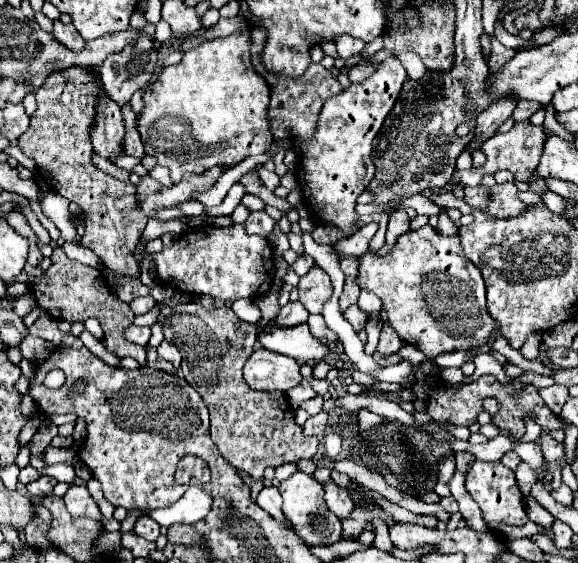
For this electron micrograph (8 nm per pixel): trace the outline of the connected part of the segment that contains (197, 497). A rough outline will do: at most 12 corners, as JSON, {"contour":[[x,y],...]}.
{"contour":[[189,486],[169,508],[144,510],[161,526],[195,524],[209,514],[213,498]]}

